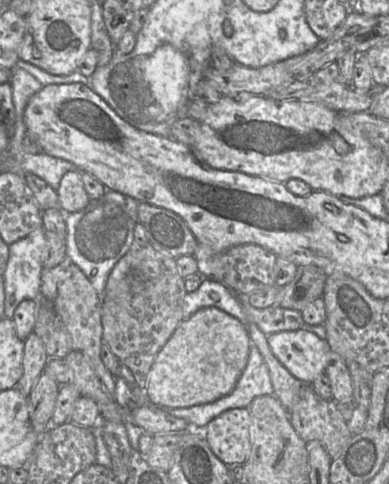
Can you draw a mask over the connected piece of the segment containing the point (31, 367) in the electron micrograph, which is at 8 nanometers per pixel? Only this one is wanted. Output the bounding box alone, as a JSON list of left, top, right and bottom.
[16,332,48,397]

